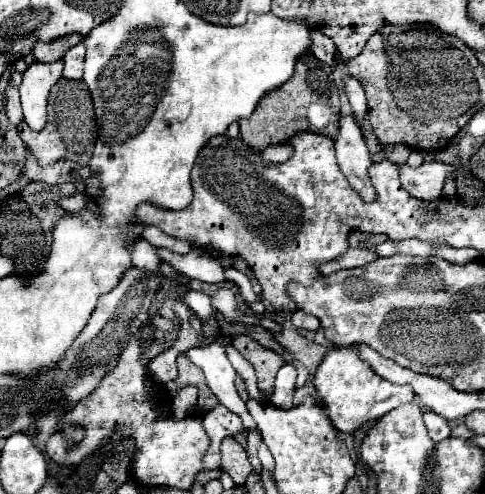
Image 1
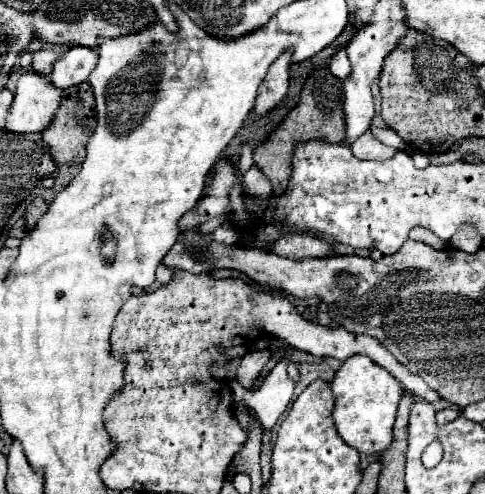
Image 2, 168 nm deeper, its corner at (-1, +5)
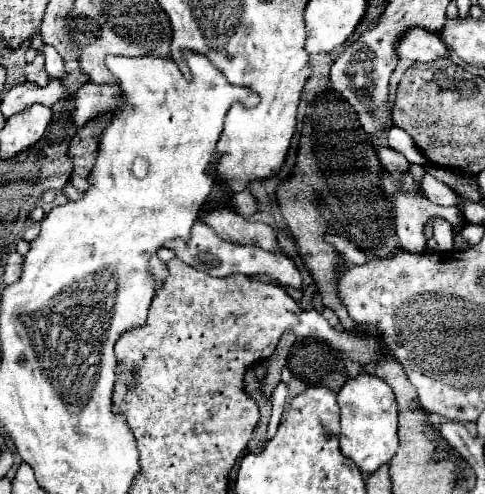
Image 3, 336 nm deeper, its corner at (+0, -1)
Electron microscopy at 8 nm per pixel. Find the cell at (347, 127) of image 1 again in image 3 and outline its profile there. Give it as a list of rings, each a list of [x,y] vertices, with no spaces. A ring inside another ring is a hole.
[[[409,30],[405,42],[397,48],[399,58],[409,58],[413,62],[433,62],[449,58],[447,46],[435,34],[425,34],[423,30]]]

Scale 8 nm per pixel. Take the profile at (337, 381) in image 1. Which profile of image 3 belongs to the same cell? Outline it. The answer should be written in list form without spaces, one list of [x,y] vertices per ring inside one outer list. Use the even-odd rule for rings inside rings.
[[[361,372],[341,388],[337,402],[341,406],[341,452],[353,460],[361,472],[373,474],[379,466],[387,464],[399,448],[395,394],[381,378]]]

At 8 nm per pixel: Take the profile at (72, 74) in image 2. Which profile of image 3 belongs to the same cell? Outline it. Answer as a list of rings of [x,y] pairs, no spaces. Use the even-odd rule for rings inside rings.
[[[45,46],[43,48],[43,56],[45,56],[45,70],[49,74],[49,78],[61,78],[65,76],[65,66],[63,66],[63,60],[61,56],[57,54],[57,50],[53,46]]]

